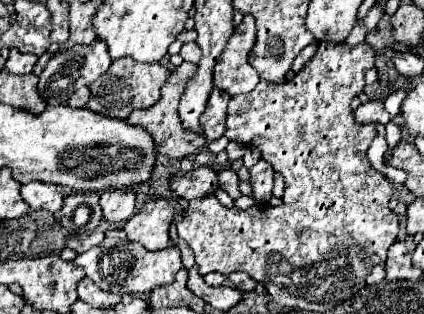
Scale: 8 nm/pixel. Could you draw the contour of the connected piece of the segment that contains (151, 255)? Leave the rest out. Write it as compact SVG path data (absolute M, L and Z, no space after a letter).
M104 239L90 251L80 253L74 259L74 265L82 267L86 271L86 277L90 277L98 287L102 287L104 291L114 291L118 295L150 293L156 285L160 287L174 281L174 275L182 269L180 251L176 245L166 247L162 251L146 251L144 247L134 245L132 241L112 241L112 239Z

